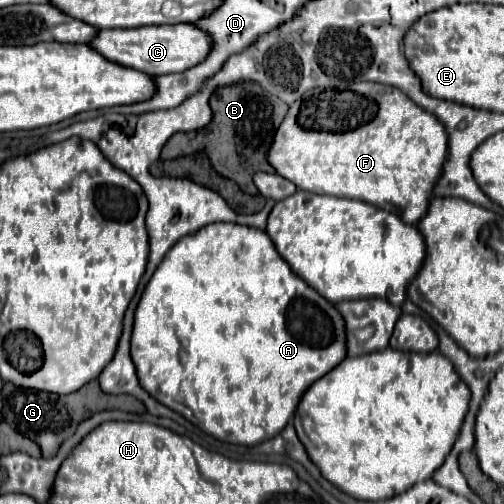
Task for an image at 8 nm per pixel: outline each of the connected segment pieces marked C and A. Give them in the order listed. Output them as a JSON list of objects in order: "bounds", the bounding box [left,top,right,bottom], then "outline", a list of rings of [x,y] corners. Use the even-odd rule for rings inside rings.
[{"bounds":[88,23,210,77],"outline":[[[190,23],[150,25],[136,29],[100,29],[96,37],[88,41],[88,45],[112,63],[158,77],[166,73],[180,73],[200,63],[200,59],[204,59],[204,55],[210,51],[210,35],[204,35],[204,31]]]},{"bounds":[130,223,346,447],"outline":[[[212,223],[198,229],[192,235],[184,235],[176,243],[176,247],[168,251],[160,267],[154,271],[134,313],[130,355],[136,367],[140,387],[148,391],[158,403],[180,413],[182,417],[186,417],[190,423],[194,423],[198,429],[202,429],[206,435],[214,439],[252,447],[278,435],[284,429],[284,425],[292,419],[304,389],[308,389],[316,379],[326,375],[328,369],[336,367],[346,357],[346,331],[344,331],[344,319],[340,319],[340,313],[334,309],[334,305],[322,295],[318,295],[304,281],[300,281],[298,275],[294,275],[292,269],[278,259],[276,249],[272,247],[272,241],[264,231],[238,223]]]}]

